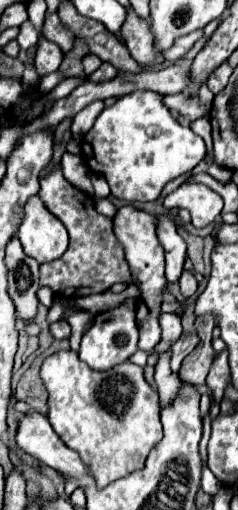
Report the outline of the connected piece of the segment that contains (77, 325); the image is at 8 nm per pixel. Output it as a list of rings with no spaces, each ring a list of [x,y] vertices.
[[[86,310],[76,312],[74,316],[68,318],[68,324],[72,326],[72,336],[70,336],[70,348],[72,350],[78,350],[78,346],[80,346],[80,338],[82,338],[82,334],[90,328],[92,320],[94,320],[94,316],[92,316],[90,312],[86,312]]]

